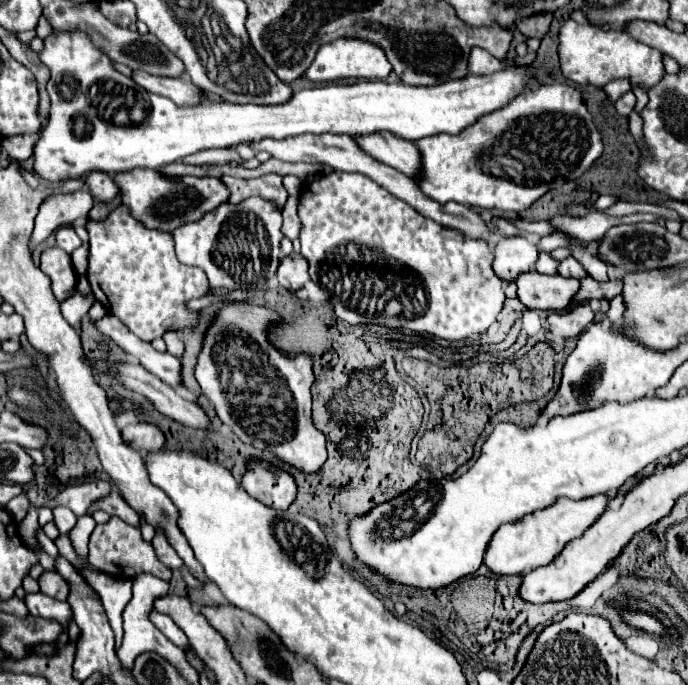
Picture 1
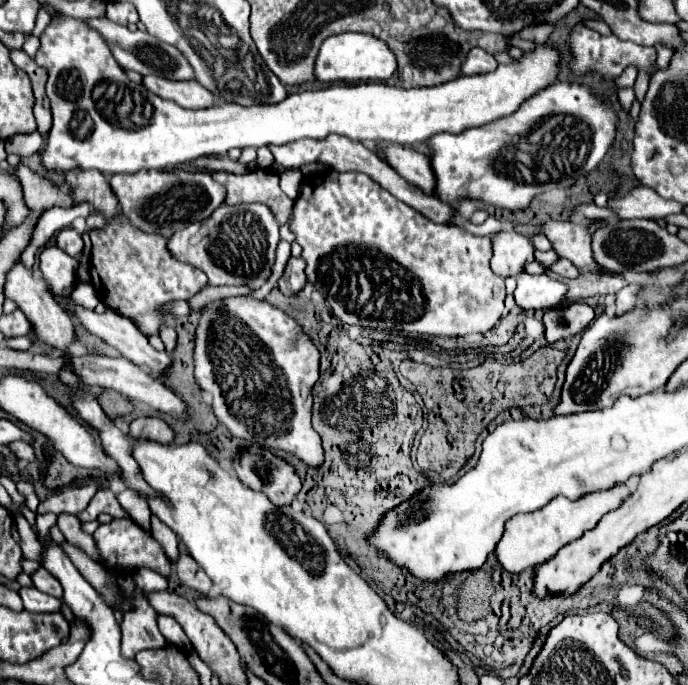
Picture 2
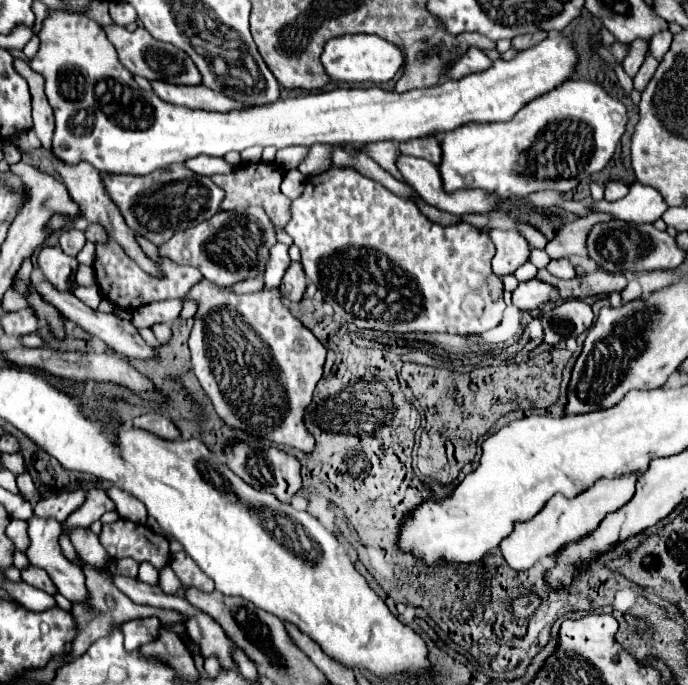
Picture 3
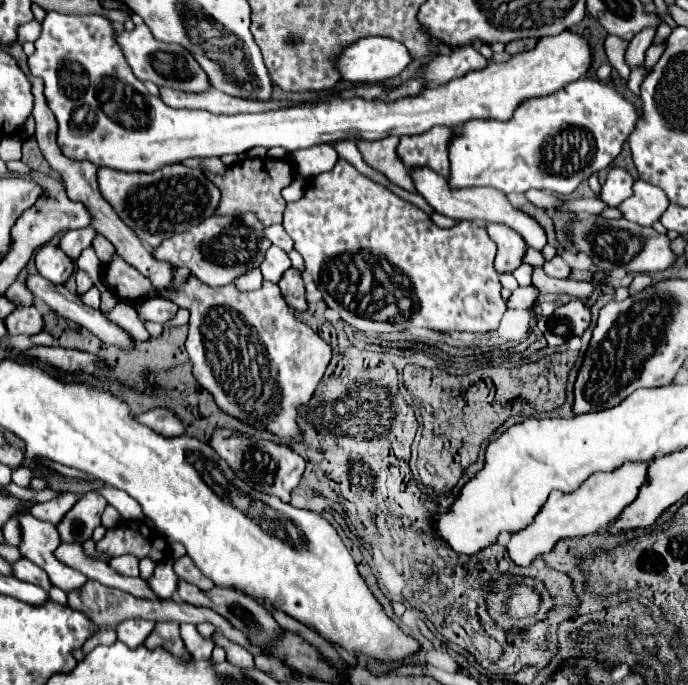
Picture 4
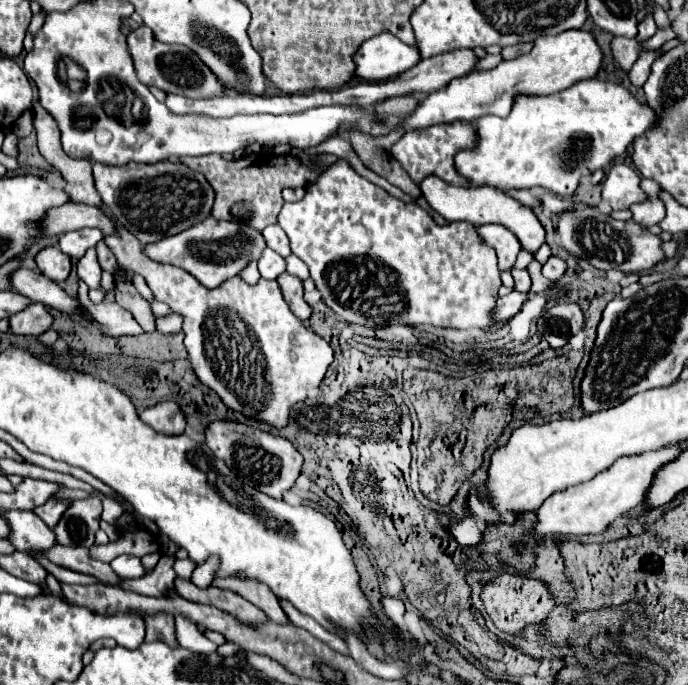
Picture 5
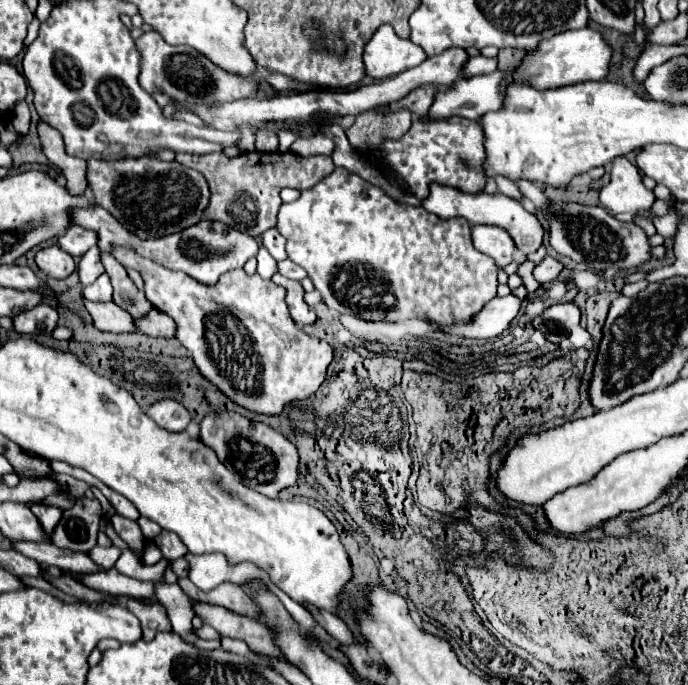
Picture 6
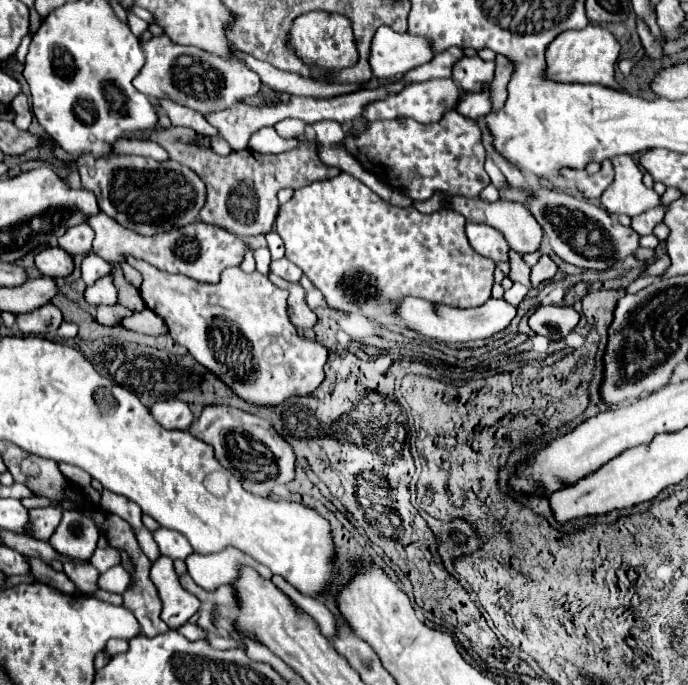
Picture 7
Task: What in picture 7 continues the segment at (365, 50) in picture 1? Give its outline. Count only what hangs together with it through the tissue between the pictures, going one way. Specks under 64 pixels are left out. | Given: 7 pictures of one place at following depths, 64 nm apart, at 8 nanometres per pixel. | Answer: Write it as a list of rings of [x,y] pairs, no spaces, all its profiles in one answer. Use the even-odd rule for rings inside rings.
[[[378,28],[372,40],[370,66],[376,78],[392,80],[400,78],[408,70],[422,66],[434,58],[432,44],[424,36],[414,36],[410,32],[398,34],[392,28]]]

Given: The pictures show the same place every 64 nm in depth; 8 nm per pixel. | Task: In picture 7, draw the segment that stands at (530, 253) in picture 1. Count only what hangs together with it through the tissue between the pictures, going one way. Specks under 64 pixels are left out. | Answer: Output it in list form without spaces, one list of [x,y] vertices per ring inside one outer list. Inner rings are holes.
[[[466,222],[466,236],[470,246],[480,254],[494,262],[506,262],[508,260],[508,244],[500,232],[496,232],[492,226],[486,224],[472,224]]]

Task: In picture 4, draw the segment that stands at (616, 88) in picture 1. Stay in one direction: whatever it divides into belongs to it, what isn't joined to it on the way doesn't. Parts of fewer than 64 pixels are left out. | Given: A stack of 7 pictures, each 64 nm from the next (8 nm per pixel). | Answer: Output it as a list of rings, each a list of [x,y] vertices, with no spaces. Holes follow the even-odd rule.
[[[644,28],[640,34],[634,36],[634,40],[630,42],[628,50],[626,50],[626,60],[630,64],[630,68],[636,68],[644,62],[644,54],[648,50],[648,46],[652,44],[654,40],[654,34],[656,34],[656,28]]]

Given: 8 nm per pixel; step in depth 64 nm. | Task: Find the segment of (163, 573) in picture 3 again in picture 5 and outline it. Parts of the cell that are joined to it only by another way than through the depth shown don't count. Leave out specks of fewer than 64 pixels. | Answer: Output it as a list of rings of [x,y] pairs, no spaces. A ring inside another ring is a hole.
[[[162,556],[158,566],[148,574],[142,576],[140,580],[130,580],[130,578],[120,578],[120,582],[116,584],[118,588],[126,588],[130,592],[136,594],[148,594],[148,596],[164,596],[164,590],[174,586],[174,570],[172,570],[172,562],[174,558],[170,556]]]

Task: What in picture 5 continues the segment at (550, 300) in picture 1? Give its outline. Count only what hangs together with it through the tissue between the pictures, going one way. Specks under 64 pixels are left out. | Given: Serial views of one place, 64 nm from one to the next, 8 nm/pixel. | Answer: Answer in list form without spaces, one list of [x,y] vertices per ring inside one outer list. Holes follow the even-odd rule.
[[[510,292],[508,296],[504,296],[504,298],[498,298],[496,300],[496,306],[494,306],[494,318],[496,318],[496,322],[498,324],[502,324],[502,322],[506,322],[508,318],[512,318],[514,314],[518,314],[520,312],[520,308],[522,308],[522,304],[526,302],[526,294],[524,292]]]

